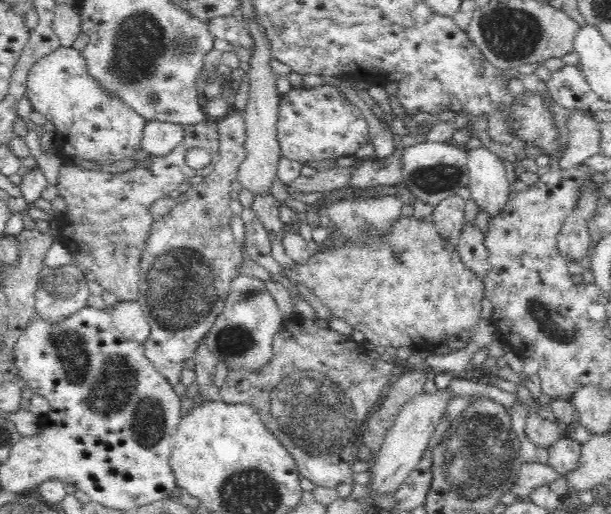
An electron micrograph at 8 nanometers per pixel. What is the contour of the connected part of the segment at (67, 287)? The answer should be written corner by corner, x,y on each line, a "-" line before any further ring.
62,265
56,269
45,266
41,270
37,287
36,316
40,317
41,321
58,324
85,309
91,296
87,283
87,277
76,265

